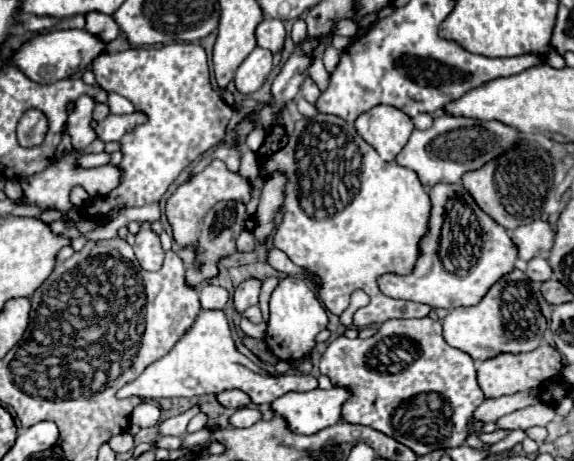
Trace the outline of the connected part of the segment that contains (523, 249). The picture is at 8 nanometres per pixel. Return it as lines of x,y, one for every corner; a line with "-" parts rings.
532,221
528,225
520,225
510,231
512,243
518,247
518,257
530,261
542,251
550,251
554,245
552,227
546,221

